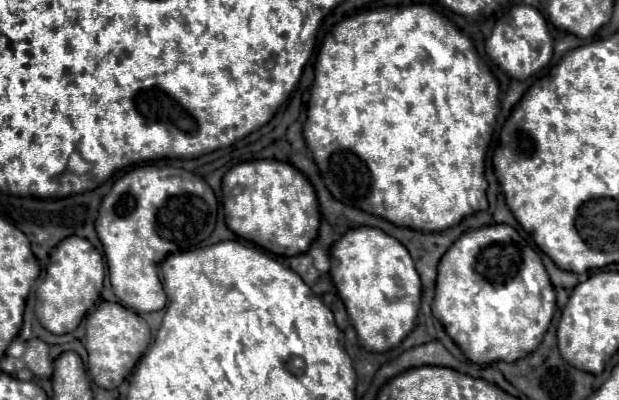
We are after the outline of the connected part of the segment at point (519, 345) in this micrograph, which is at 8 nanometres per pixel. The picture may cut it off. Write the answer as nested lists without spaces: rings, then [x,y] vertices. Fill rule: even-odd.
[[[489,225],[469,229],[441,257],[437,268],[437,293],[433,315],[443,323],[447,335],[459,345],[467,359],[479,365],[493,361],[517,361],[541,343],[555,311],[555,291],[539,255],[525,245],[511,225]]]

